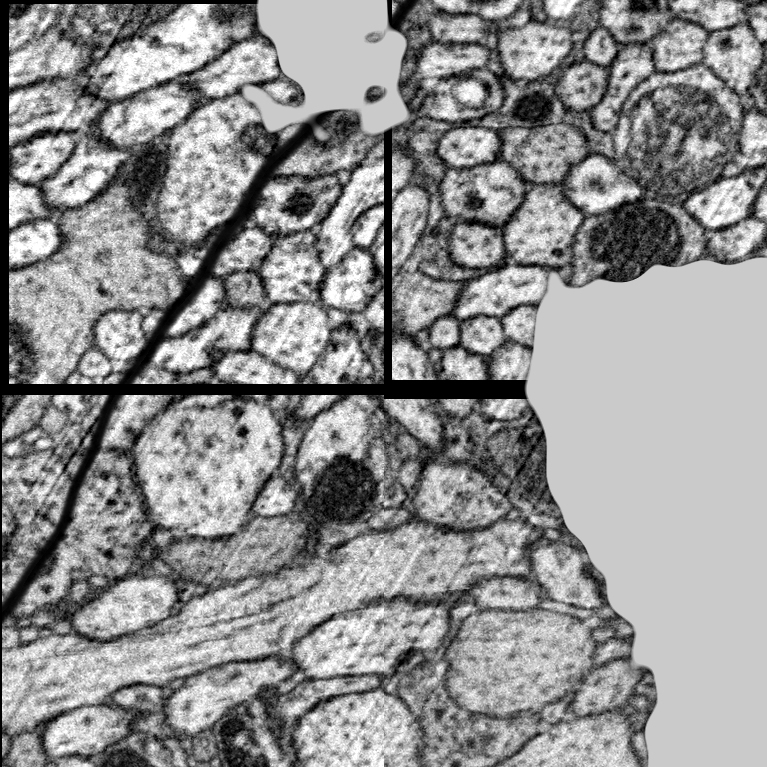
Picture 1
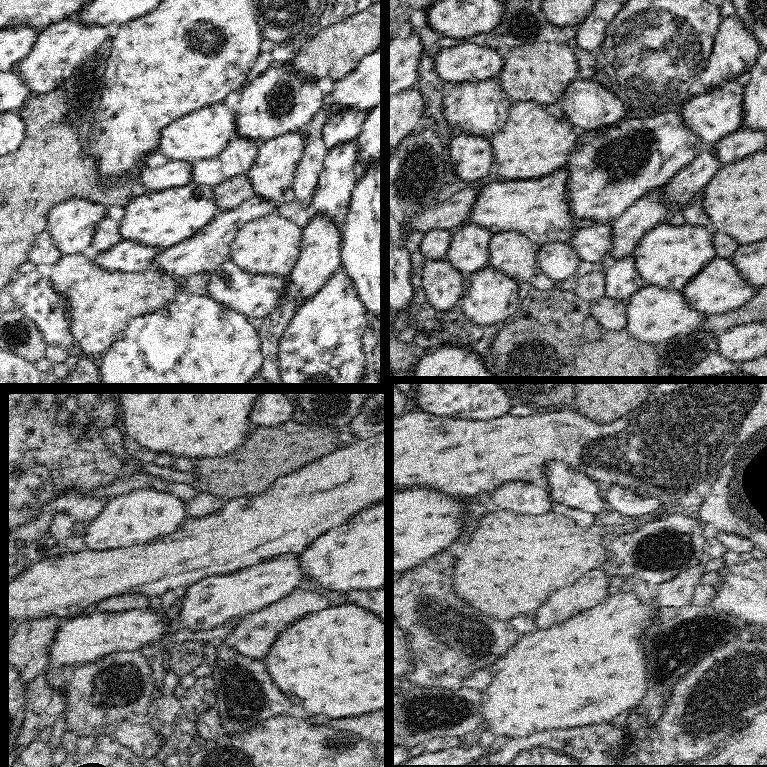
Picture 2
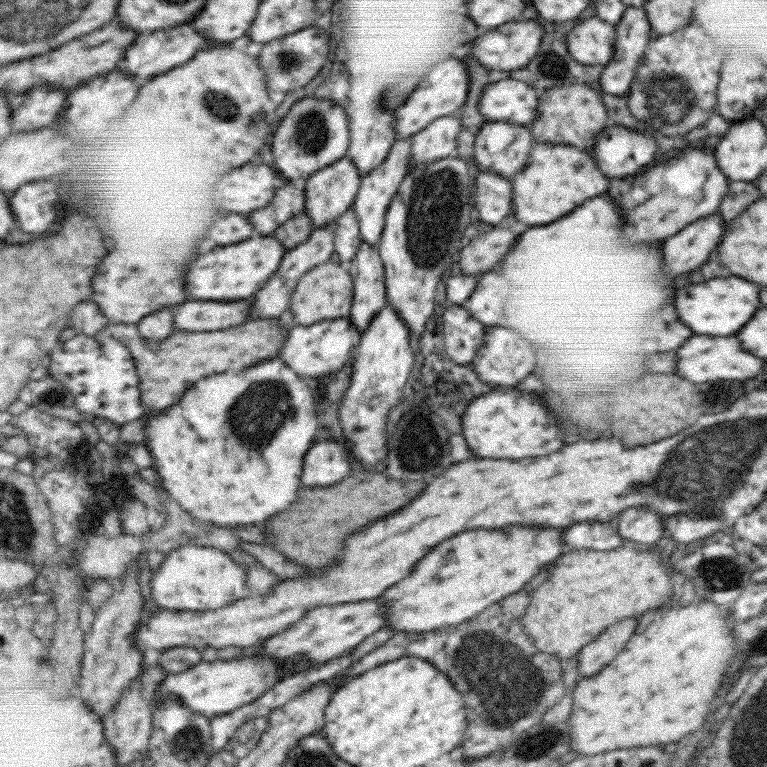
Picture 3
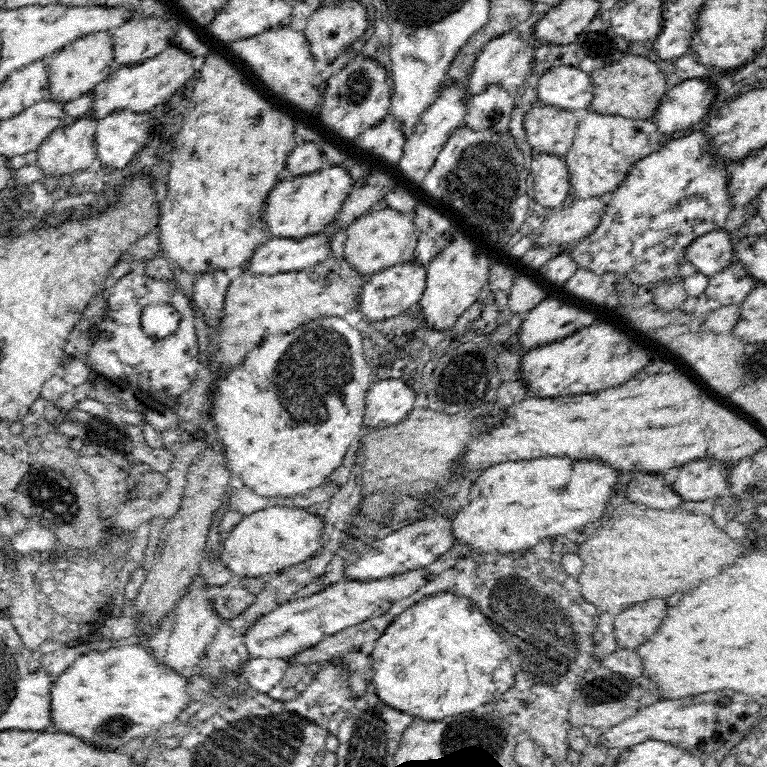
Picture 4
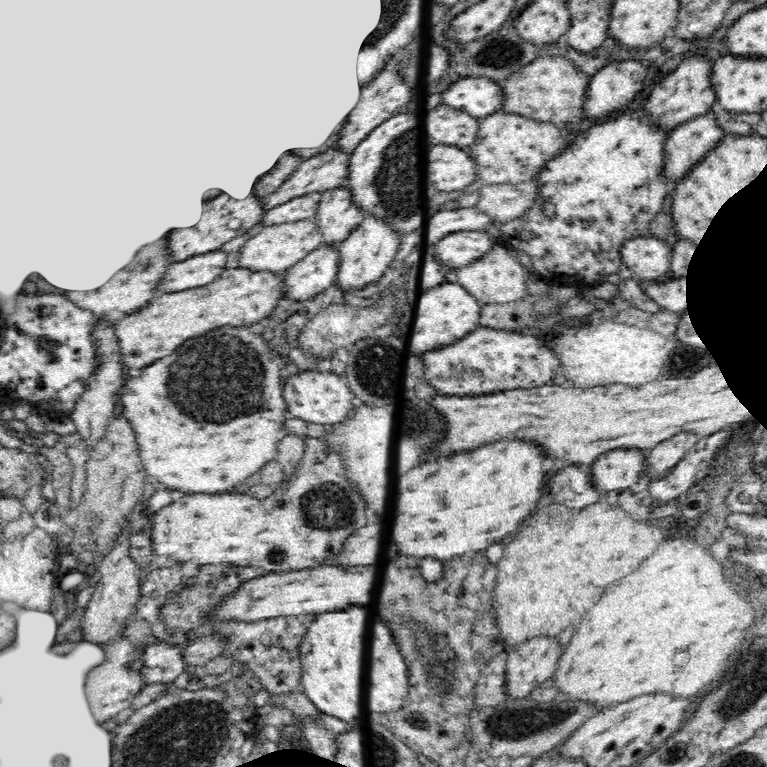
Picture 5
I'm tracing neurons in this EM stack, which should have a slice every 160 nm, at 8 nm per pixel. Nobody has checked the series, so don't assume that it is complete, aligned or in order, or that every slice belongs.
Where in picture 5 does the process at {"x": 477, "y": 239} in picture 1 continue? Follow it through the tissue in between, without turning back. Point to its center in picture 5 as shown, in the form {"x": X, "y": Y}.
{"x": 451, "y": 166}

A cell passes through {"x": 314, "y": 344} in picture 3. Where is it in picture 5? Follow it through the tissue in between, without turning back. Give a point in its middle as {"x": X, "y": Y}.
{"x": 315, "y": 274}

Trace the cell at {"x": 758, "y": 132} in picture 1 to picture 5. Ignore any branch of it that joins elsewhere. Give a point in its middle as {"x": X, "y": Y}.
{"x": 705, "y": 4}

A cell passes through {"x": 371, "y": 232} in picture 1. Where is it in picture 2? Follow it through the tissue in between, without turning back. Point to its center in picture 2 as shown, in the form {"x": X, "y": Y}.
{"x": 345, "y": 123}

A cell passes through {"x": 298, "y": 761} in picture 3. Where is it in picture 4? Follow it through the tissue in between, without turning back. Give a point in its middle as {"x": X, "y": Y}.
{"x": 369, "y": 739}

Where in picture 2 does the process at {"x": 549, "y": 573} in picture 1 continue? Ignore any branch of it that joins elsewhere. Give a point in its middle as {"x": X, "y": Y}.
{"x": 570, "y": 488}

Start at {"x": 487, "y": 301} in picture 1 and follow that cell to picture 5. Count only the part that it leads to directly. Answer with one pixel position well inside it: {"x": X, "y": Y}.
{"x": 604, "y": 190}

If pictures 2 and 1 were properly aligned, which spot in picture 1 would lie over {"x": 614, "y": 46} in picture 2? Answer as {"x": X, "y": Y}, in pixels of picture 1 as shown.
{"x": 639, "y": 127}

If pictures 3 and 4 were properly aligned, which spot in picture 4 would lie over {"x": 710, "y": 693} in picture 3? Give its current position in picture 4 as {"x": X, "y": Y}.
{"x": 766, "y": 653}

